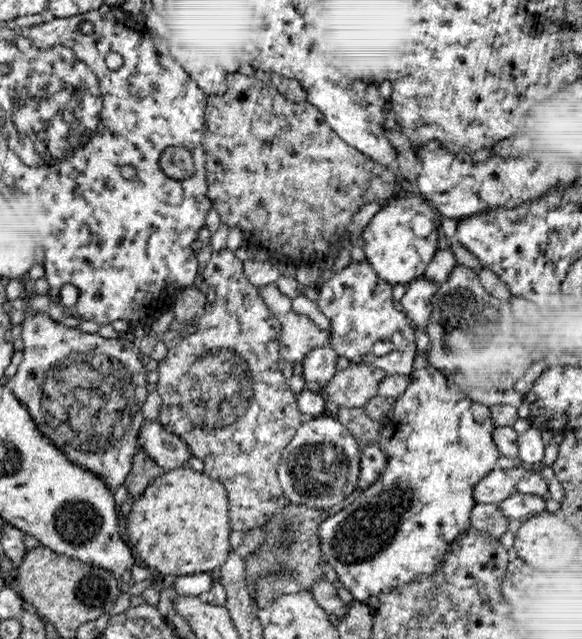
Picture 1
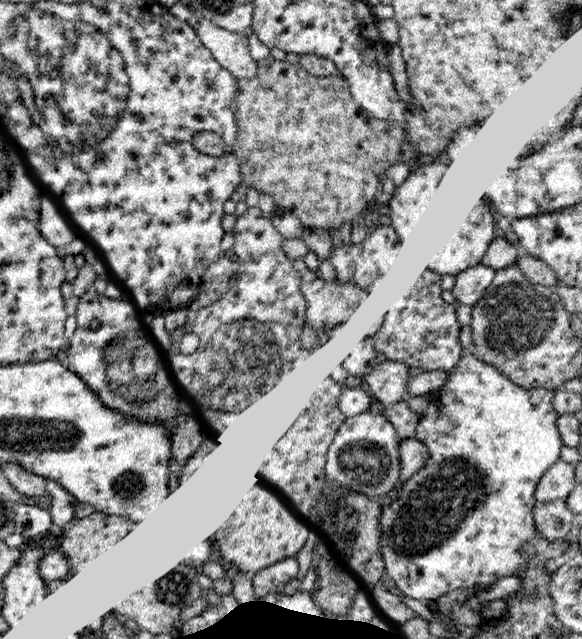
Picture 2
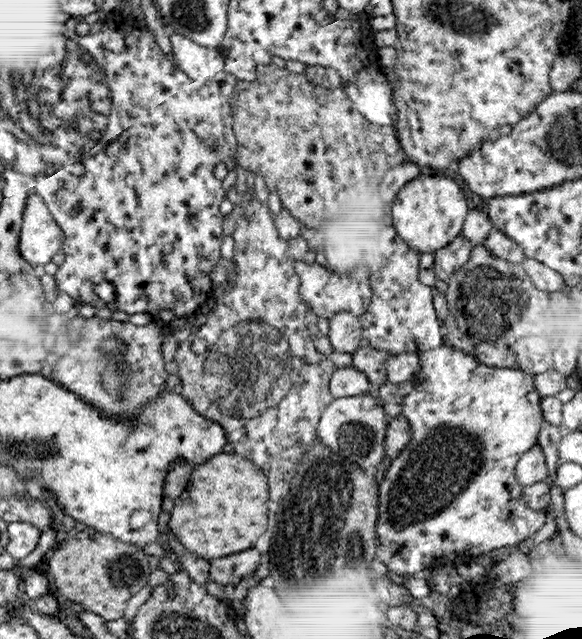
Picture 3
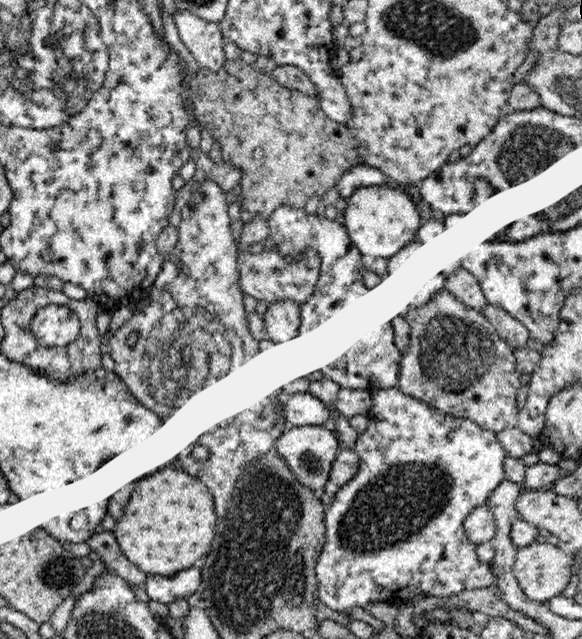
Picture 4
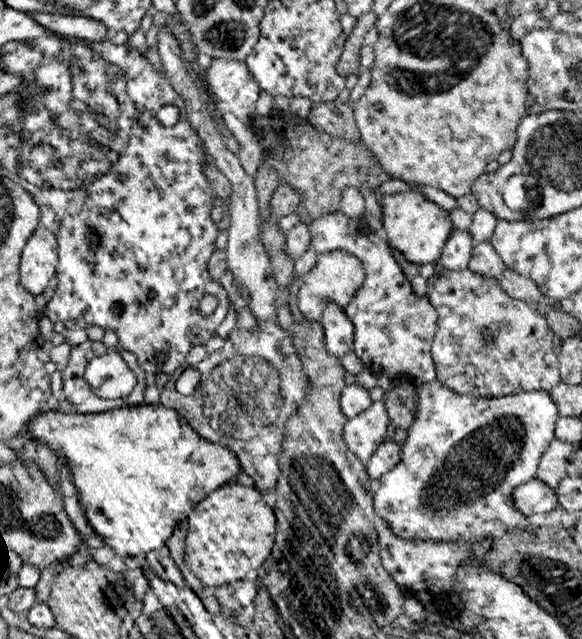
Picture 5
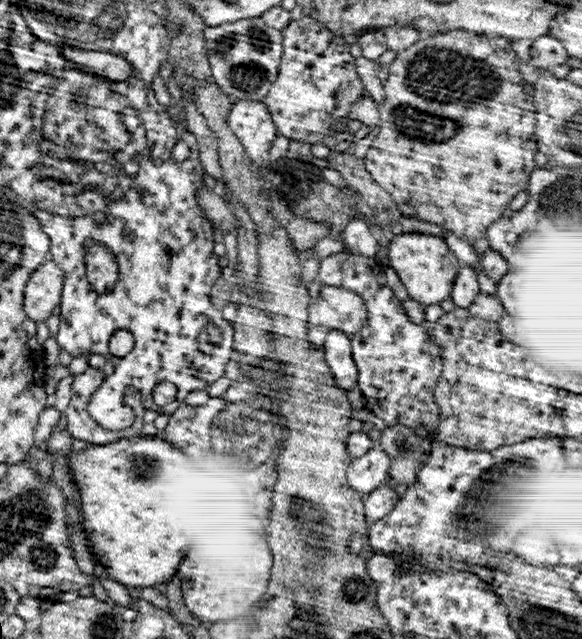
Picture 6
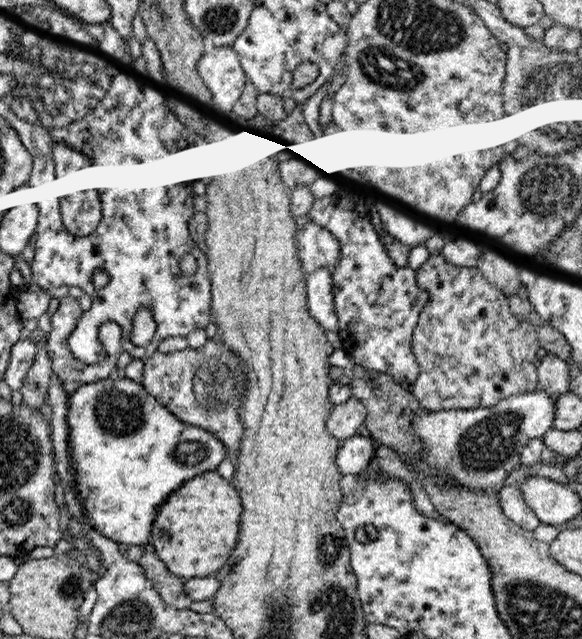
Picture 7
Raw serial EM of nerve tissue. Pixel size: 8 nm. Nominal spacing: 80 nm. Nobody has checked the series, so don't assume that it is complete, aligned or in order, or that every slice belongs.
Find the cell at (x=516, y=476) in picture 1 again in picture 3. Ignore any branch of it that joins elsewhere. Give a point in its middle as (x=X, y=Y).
(x=531, y=467)

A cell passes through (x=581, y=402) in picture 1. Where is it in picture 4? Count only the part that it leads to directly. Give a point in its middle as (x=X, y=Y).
(x=569, y=428)

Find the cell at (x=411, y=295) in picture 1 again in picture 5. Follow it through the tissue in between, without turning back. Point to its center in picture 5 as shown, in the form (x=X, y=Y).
(x=457, y=250)

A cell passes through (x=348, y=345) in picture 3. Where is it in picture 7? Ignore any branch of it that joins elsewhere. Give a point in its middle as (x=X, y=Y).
(x=318, y=288)

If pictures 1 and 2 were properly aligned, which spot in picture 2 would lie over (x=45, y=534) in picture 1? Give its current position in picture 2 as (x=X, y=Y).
(x=98, y=501)

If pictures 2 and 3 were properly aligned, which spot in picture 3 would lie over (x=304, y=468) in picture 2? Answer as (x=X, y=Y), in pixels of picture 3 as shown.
(x=295, y=442)

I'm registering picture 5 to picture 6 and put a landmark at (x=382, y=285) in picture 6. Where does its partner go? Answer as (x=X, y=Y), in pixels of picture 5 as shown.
(x=372, y=240)

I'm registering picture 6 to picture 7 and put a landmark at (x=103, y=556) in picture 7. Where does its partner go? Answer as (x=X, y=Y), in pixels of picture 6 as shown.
(x=130, y=598)

